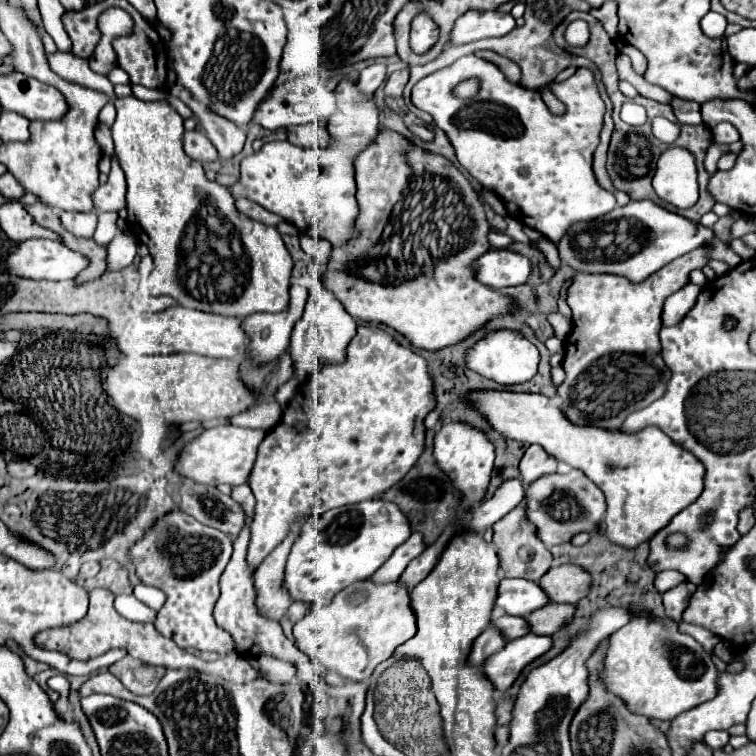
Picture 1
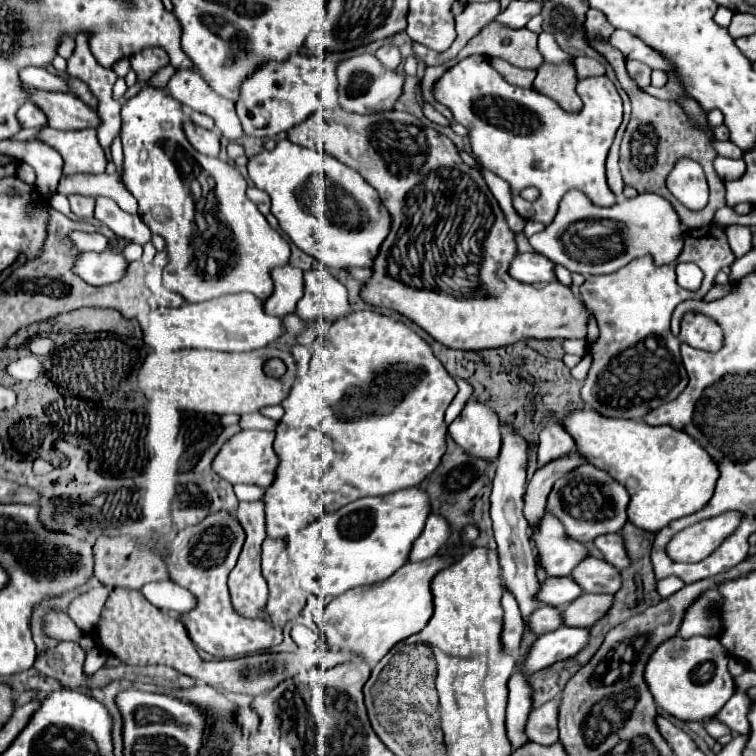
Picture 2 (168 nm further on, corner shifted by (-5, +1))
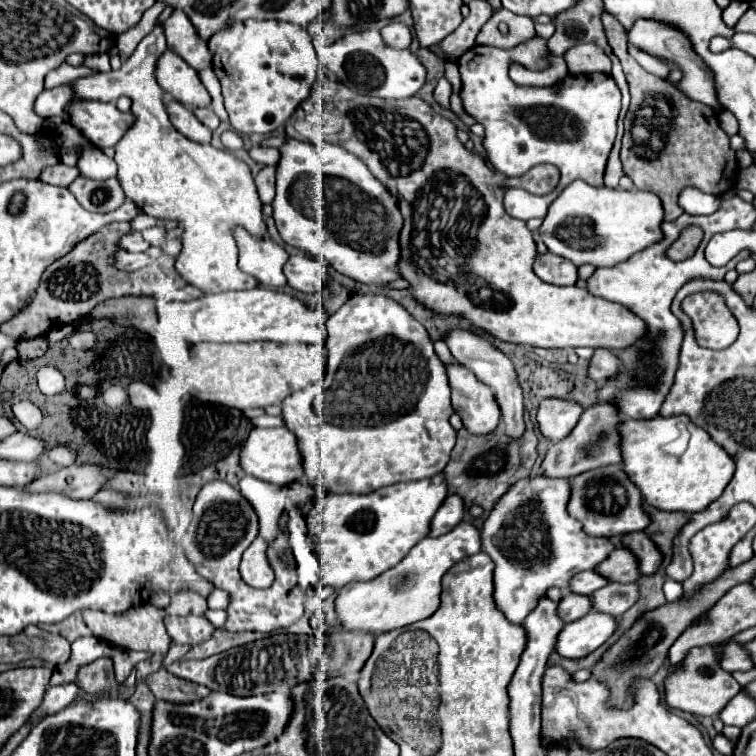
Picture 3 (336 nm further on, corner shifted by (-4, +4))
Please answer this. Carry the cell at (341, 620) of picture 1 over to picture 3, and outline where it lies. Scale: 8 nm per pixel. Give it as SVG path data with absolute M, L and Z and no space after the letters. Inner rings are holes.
M461 522L451 532L439 538L425 538L389 572L377 576L371 582L353 582L339 590L335 600L335 614L339 618L339 626L349 632L373 632L373 636L385 634L393 628L403 628L413 622L429 618L439 608L441 594L441 578L443 574L463 560L465 556L473 556L481 550L479 530L467 522Z

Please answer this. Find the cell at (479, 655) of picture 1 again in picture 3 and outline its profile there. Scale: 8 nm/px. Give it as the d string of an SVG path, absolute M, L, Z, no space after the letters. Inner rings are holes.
M535 476L535 478L519 480L515 486L509 488L505 496L501 496L497 506L491 510L491 514L485 520L485 526L483 526L485 530L481 532L481 540L483 540L483 550L495 562L495 596L493 598L497 608L513 624L523 622L523 618L535 608L537 598L543 596L547 588L551 586L567 588L573 574L595 568L615 548L615 544L609 538L595 538L585 534L581 524L567 514L569 492L571 492L571 484L569 480L563 480L563 478L557 480L557 478Z

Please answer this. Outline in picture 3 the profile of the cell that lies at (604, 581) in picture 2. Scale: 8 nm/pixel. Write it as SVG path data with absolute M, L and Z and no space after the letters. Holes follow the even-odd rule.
M615 548L611 552L611 556L607 556L601 564L597 564L597 568L593 568L595 572L601 572L609 582L635 582L639 578L639 570L637 570L637 560L635 556L625 550L625 548Z

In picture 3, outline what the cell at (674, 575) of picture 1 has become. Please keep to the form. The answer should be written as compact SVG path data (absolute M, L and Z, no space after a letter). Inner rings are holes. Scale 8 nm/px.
M667 578L667 580L665 580L665 584L663 584L663 592L665 592L667 602L673 602L673 600L677 600L677 598L681 598L681 596L683 596L683 586Z

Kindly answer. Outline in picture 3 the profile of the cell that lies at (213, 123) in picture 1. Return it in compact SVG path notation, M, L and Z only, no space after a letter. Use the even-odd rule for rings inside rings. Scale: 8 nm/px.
M167 50L157 62L157 82L167 94L171 94L177 102L185 106L211 106L211 96L201 84L197 72L171 50Z

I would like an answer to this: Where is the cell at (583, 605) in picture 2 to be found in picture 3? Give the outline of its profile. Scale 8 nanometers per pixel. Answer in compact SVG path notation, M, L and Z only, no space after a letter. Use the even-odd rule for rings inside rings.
M607 584L605 588L599 588L591 596L593 610L605 612L609 616L621 616L625 610L629 610L637 600L637 584Z

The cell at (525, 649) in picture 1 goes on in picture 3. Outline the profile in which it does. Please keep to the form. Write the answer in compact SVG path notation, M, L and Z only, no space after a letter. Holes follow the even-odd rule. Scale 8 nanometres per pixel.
M601 612L565 624L557 634L557 654L563 658L583 658L597 650L617 628L617 618Z

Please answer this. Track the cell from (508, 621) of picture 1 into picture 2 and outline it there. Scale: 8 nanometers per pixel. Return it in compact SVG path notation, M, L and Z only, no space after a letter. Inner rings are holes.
M544 605L538 611L534 611L534 615L530 617L530 629L536 635L544 635L548 631L554 631L562 625L562 609L560 607L552 607L552 605Z

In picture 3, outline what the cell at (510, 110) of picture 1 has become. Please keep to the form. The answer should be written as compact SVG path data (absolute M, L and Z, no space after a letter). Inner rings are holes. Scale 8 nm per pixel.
M535 36L527 44L521 44L513 50L499 50L499 48L491 48L491 46L473 46L469 52L459 56L459 60L457 60L457 66L461 72L461 102L463 102L465 112L469 116L473 116L485 128L483 148L485 148L487 160L493 164L493 168L509 178L523 176L537 164L553 164L561 172L559 184L549 194L537 196L537 194L531 194L525 190L505 192L507 214L513 218L525 220L525 222L529 218L545 218L549 204L561 194L561 190L567 184L571 184L577 178L585 180L587 184L593 184L597 188L603 186L603 172L605 172L607 156L615 142L617 116L621 110L621 92L609 74L573 74L573 76L569 74L559 84L555 84L551 88L517 86L507 76L511 60L517 60L531 70L545 69L547 66L545 54L547 54L547 42L539 36Z

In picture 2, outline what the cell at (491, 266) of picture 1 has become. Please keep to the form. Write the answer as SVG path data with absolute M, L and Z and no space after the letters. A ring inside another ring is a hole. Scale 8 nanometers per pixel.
M520 253L510 265L510 275L522 283L550 283L556 281L556 263L540 253Z

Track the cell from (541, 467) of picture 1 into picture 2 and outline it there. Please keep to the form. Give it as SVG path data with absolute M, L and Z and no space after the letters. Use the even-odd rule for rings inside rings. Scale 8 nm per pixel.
M550 423L540 433L540 445L538 445L538 463L550 463L550 459L558 459L566 453L574 451L574 439L564 429L562 423Z

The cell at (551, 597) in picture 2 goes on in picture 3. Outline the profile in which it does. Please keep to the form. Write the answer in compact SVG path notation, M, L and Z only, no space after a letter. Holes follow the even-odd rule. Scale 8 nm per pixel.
M585 570L585 572L579 572L577 576L573 576L573 580L569 580L569 592L589 596L595 590L603 588L605 584L607 584L607 580L603 576L599 576L593 570Z

